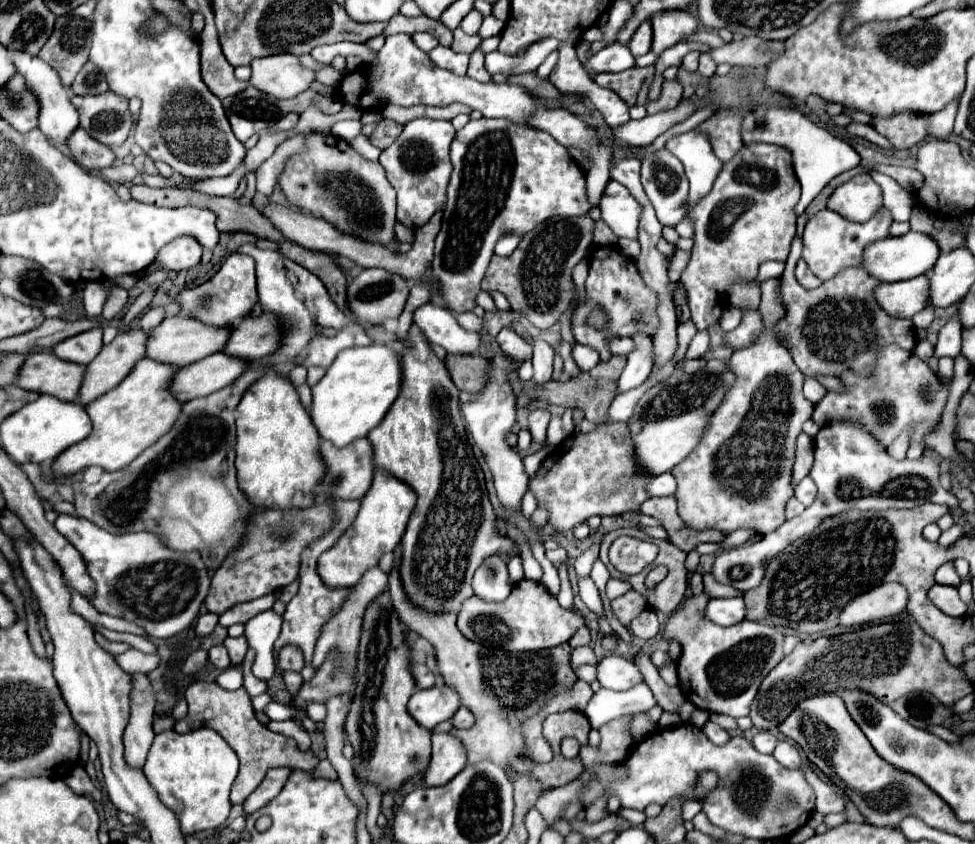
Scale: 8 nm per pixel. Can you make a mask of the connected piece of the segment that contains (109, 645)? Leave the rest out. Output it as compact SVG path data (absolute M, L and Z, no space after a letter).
M96 632L96 642L98 642L106 652L110 652L112 656L118 656L118 654L122 654L122 652L128 650L128 644L122 644L122 642L110 642L110 640L106 640L102 634L98 634L98 632Z

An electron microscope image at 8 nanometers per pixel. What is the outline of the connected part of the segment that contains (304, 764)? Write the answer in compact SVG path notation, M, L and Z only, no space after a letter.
M194 682L188 686L184 696L188 702L188 714L184 720L176 722L174 730L190 732L190 730L198 730L198 728L212 728L230 744L230 748L240 758L240 774L232 786L232 794L230 794L232 804L242 804L260 786L268 768L290 766L290 768L312 770L318 764L318 760L312 756L310 750L300 752L292 738L276 734L256 720L256 716L252 712L252 704L250 704L250 694L246 692L244 686L234 692L228 692L228 690L222 690L216 682Z

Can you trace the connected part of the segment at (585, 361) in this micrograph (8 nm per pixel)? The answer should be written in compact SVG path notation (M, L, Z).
M574 344L572 358L574 358L574 362L578 362L578 368L582 372L588 372L590 368L594 368L600 362L596 350L590 348L590 346L584 346L584 344Z

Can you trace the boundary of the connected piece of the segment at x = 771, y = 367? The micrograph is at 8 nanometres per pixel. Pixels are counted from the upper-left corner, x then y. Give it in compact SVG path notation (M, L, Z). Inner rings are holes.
M780 278L762 282L760 290L764 330L756 342L734 350L730 358L730 368L736 374L732 390L726 392L726 398L712 416L710 426L704 430L698 448L672 468L672 476L678 482L678 514L694 530L712 528L730 534L738 528L748 528L760 536L770 534L784 524L786 502L794 496L792 462L796 438L802 432L802 424L812 416L814 404L804 398L804 374L794 364L788 348L780 344L774 328L786 314L780 298ZM714 460L744 462L746 476L756 476L754 482L748 484L748 494L736 494L728 482L722 482L716 476Z

